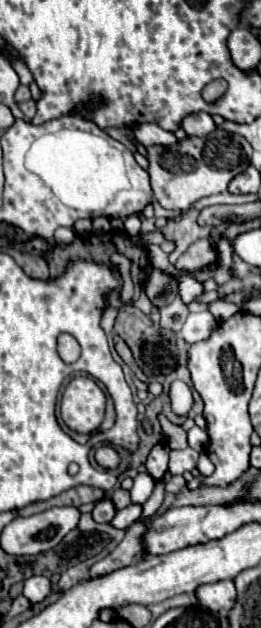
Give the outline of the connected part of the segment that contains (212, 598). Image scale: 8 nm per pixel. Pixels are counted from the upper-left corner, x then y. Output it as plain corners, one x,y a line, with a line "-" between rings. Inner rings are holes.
223,580
223,582
199,586
197,598
205,608
213,612
229,612
235,606
235,598
237,598
235,584
233,580

